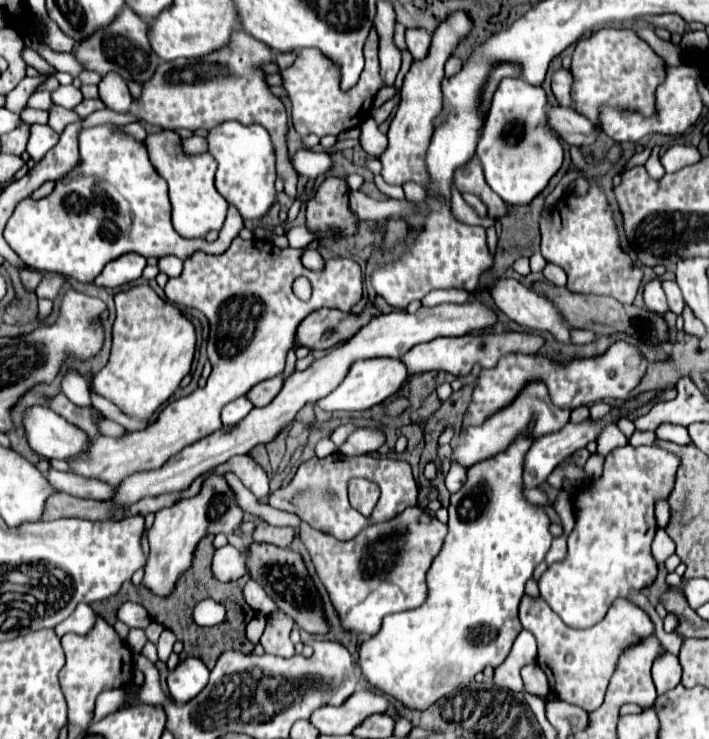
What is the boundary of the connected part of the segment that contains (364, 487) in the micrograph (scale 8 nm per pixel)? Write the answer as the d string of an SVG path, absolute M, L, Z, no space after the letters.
M351 480L349 482L349 502L355 510L359 510L363 516L371 516L375 504L379 500L379 488L371 480Z

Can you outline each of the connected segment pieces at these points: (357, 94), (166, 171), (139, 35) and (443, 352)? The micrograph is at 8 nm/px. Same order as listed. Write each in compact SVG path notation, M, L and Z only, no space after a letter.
M371 30L367 44L365 44L365 70L361 74L359 84L347 92L339 90L339 76L337 76L339 68L333 62L329 62L315 48L303 50L297 56L295 64L281 72L283 86L291 100L293 128L299 132L301 138L309 136L309 134L317 134L319 138L327 136L327 134L337 136L345 130L361 126L361 122L365 122L369 118L373 96L385 86L385 82L379 76L379 66L377 66L377 42L379 42L377 34L375 34L375 30Z
M161 130L159 134L151 134L145 138L145 146L149 150L149 158L155 170L169 184L169 200L173 206L173 218L177 220L177 234L185 238L205 238L207 232L219 228L225 222L229 204L215 190L213 178L217 162L207 152L197 156L185 156L181 150L181 138L173 130Z
M125 8L111 26L99 30L95 36L81 42L75 48L73 56L85 66L85 70L95 70L101 76L105 76L107 72L117 72L119 76L123 76L123 80L129 82L131 78L137 84L145 84L147 80L151 80L153 72L159 66L159 58L149 44L149 24L129 8Z
M503 332L503 334L469 334L461 338L435 338L425 344L413 346L405 356L401 356L401 362L407 364L407 382L415 374L423 372L449 372L453 376L467 376L471 368L479 362L483 368L495 368L499 358L505 354L535 354L543 346L543 338L527 334L527 332Z

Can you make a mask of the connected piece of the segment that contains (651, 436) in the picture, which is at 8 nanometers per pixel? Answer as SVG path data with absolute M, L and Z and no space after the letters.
M637 430L637 432L631 436L629 444L631 444L631 446L653 446L655 440L657 440L655 432L639 432L639 430Z

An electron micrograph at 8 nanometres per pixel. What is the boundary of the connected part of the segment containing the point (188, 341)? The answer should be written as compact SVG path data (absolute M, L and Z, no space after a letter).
M139 284L115 294L117 318L113 348L107 366L93 378L91 390L111 400L129 418L149 420L165 404L191 370L195 354L195 328L171 304L157 296L149 284Z

